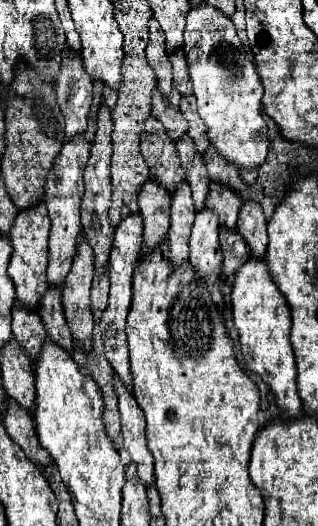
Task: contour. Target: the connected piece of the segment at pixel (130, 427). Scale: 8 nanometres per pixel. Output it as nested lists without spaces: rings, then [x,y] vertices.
[[[115,378],[115,392],[119,396],[123,448],[131,454],[131,460],[137,464],[137,472],[143,486],[151,486],[153,484],[153,454],[147,448],[143,410],[137,406],[135,398],[123,388],[119,378]]]

